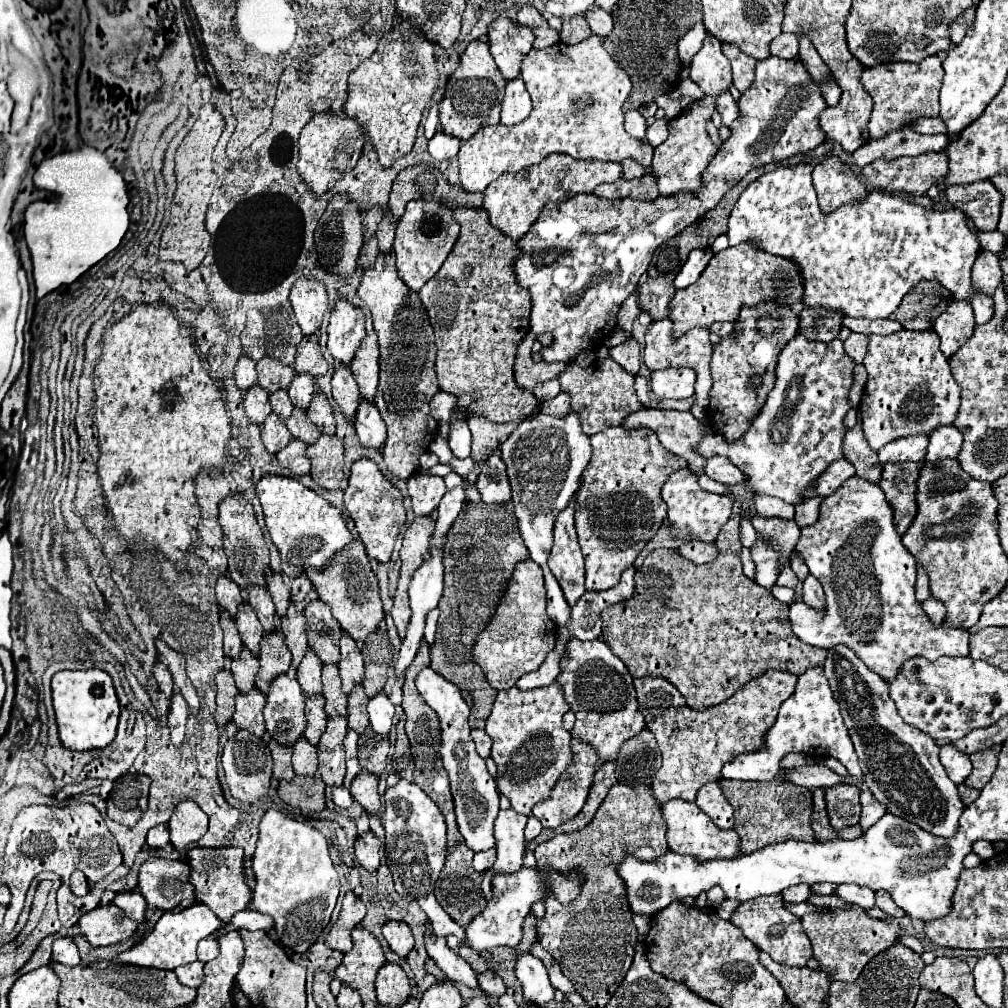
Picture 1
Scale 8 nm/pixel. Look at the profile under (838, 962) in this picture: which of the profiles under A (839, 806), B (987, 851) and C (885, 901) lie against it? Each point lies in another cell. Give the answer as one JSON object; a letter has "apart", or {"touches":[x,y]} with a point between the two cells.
{"A":"apart","B":"apart","C":{"touches":[890,917]}}

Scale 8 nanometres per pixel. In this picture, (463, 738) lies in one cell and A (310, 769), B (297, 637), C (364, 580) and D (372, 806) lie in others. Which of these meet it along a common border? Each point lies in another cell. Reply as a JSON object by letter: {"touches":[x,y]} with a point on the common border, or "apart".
{"A":"apart","B":"apart","C":"apart","D":"apart"}

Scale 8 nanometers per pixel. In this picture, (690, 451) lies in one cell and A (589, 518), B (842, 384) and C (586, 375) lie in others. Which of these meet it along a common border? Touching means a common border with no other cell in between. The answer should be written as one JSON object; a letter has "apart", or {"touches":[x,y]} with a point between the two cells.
{"A":{"touches":[658,440]},"B":{"touches":[700,442]},"C":{"touches":[631,414]}}

